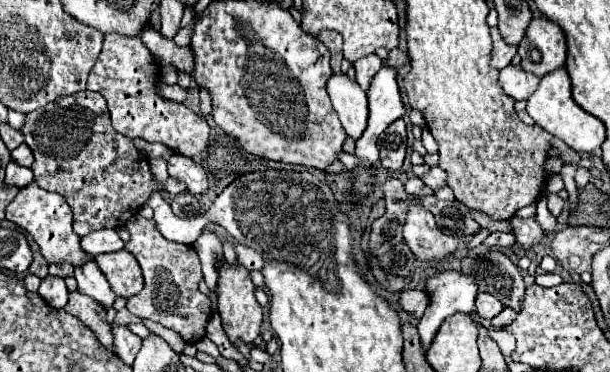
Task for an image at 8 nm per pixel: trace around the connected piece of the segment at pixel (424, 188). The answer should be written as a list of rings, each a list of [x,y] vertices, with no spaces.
[[[414,177],[414,179],[406,181],[406,193],[420,195],[420,197],[424,197],[424,195],[434,195],[434,191],[432,191],[428,185],[424,185],[418,177]]]

